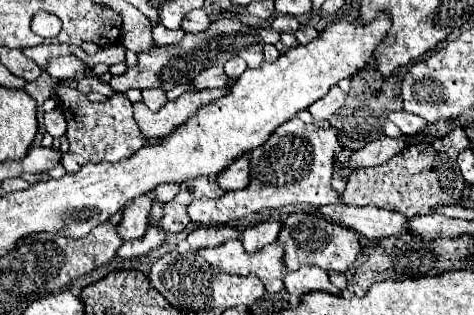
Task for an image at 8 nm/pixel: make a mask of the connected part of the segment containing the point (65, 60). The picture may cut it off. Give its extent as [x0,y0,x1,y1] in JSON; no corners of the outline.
[47,55,87,81]

